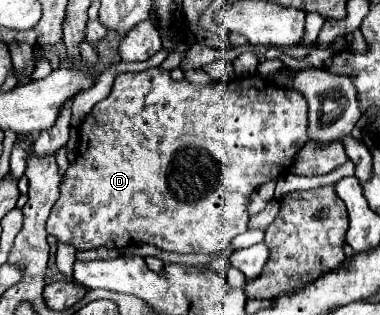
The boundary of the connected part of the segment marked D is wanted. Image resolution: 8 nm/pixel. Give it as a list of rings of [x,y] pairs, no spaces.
[[[150,68],[144,72],[126,72],[116,76],[112,94],[98,102],[86,120],[80,126],[80,144],[78,144],[78,156],[76,162],[66,170],[66,180],[60,186],[60,198],[52,206],[50,218],[46,222],[46,232],[54,236],[62,244],[70,244],[76,250],[92,250],[92,248],[112,248],[112,244],[120,250],[130,244],[154,244],[160,250],[168,252],[178,252],[178,254],[190,254],[190,252],[206,252],[206,254],[216,254],[222,252],[230,246],[230,242],[246,232],[248,228],[248,194],[258,188],[264,182],[270,182],[284,174],[288,166],[292,166],[294,156],[298,150],[308,142],[308,104],[304,96],[296,90],[280,88],[274,84],[268,84],[266,80],[258,76],[248,76],[248,78],[236,78],[232,82],[212,82],[210,86],[198,86],[188,80],[174,82],[170,78],[170,72],[162,68]]]

